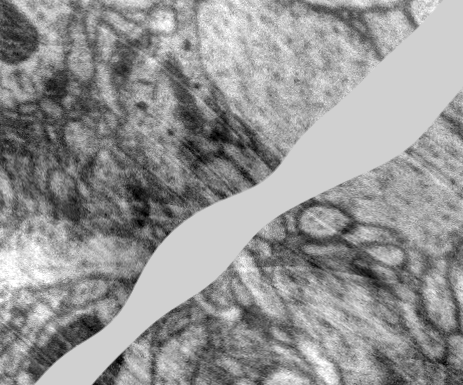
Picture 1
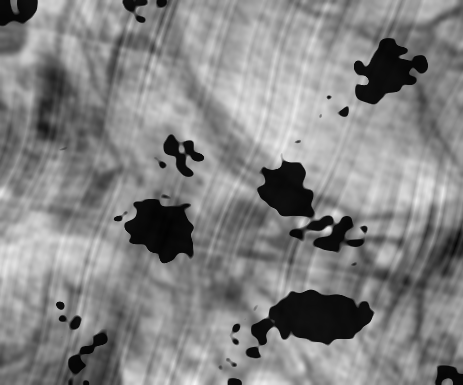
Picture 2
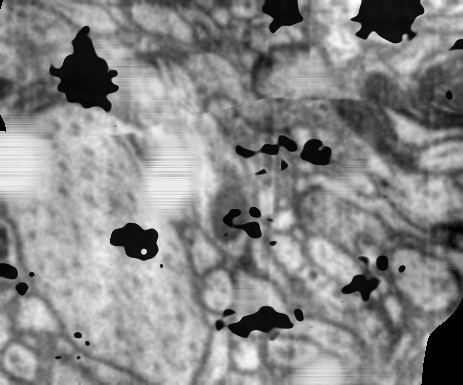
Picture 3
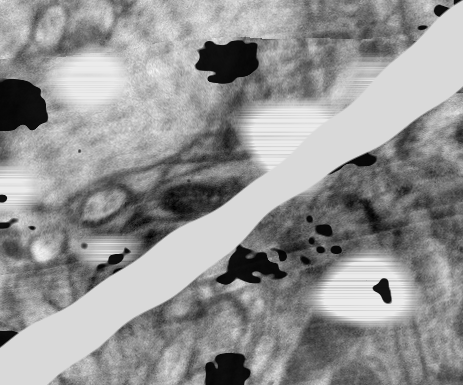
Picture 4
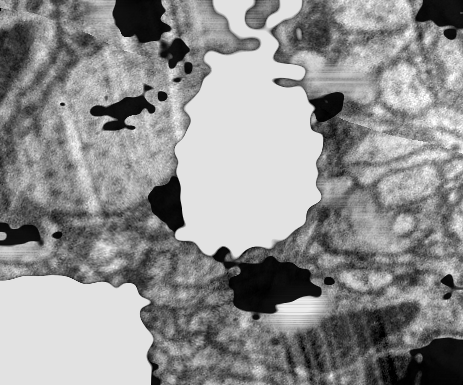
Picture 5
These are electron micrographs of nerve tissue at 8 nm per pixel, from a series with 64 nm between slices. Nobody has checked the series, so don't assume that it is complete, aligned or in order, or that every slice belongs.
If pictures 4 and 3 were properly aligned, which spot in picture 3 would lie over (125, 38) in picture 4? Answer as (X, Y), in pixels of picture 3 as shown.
(58, 285)

